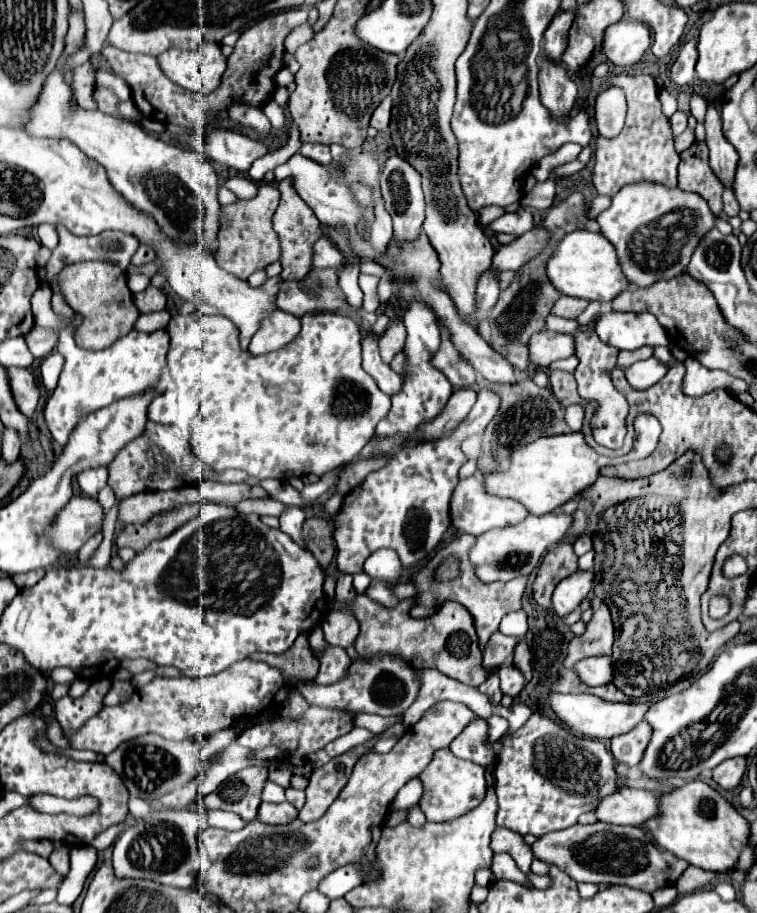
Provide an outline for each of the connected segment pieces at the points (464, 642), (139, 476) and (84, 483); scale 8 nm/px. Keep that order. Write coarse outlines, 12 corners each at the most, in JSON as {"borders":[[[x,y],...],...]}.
{"borders":[[[357,595],[355,651],[393,653],[479,687],[479,639],[461,603],[413,619]],[[147,423],[107,465],[117,499],[203,481],[243,483],[213,471],[175,425]],[[105,467],[79,473],[79,485],[87,497],[97,499],[107,485]]]}

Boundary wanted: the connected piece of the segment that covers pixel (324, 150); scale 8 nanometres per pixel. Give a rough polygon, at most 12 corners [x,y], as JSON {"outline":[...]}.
{"outline":[[306,143],[299,152],[319,165],[331,163],[329,145]]}

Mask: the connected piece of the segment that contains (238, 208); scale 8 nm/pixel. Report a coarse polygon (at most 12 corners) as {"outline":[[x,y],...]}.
{"outline":[[277,184],[221,207],[215,259],[247,279],[279,261]]}

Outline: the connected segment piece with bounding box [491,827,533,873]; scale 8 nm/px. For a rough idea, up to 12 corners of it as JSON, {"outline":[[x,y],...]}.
{"outline":[[497,827],[495,853],[509,853],[523,873],[533,861],[531,845],[519,833]]}

